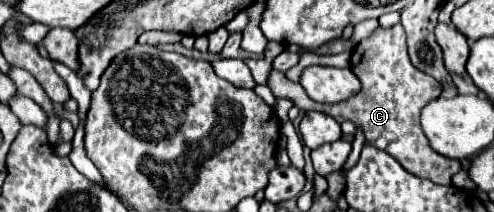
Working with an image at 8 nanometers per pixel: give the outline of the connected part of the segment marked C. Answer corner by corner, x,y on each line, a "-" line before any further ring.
398,23
390,29
376,29
370,37
362,39
352,49
350,69
360,77
362,89
354,97
334,103
334,105
310,101
302,85
288,81
286,75
278,71
272,71
268,79
268,87
272,89
276,97
292,101
292,105
298,107
300,111
314,109
314,111
322,111
334,117
338,123
352,121
356,127
362,129
366,143
394,155
394,159
412,175
430,179
438,185
450,185
452,175
456,175
462,169
462,163
438,155
428,145
428,139
420,129
420,111
430,99
434,101
442,93
442,85
434,77
418,71
410,63
408,51
406,51
406,33
402,25

